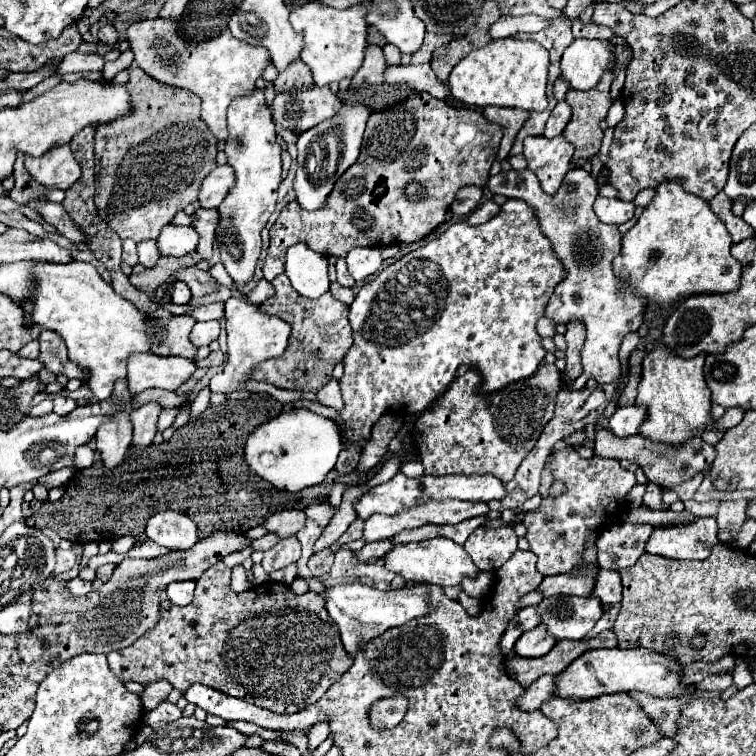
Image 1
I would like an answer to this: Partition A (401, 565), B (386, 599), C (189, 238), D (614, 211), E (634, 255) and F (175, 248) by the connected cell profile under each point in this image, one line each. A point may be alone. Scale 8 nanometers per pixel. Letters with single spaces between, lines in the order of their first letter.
A
B
C F
D
E

